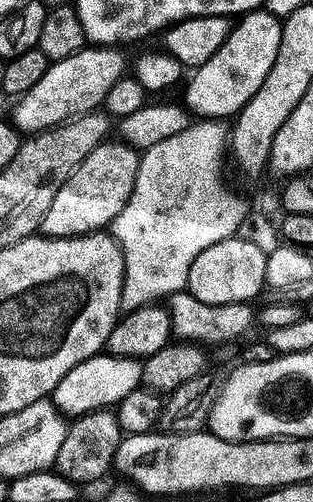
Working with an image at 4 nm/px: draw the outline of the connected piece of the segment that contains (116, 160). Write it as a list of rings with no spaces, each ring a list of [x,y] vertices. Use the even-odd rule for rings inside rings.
[[[106,141],[96,146],[92,155],[82,160],[70,178],[60,186],[56,197],[54,197],[54,201],[46,210],[39,225],[44,236],[54,239],[71,239],[96,234],[108,228],[112,221],[121,215],[123,209],[129,204],[134,187],[136,187],[136,178],[138,177],[141,157],[138,151],[127,143],[123,141],[116,142]]]

